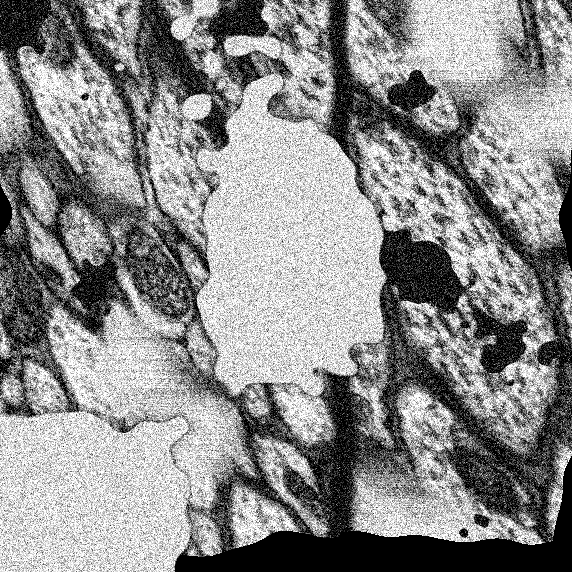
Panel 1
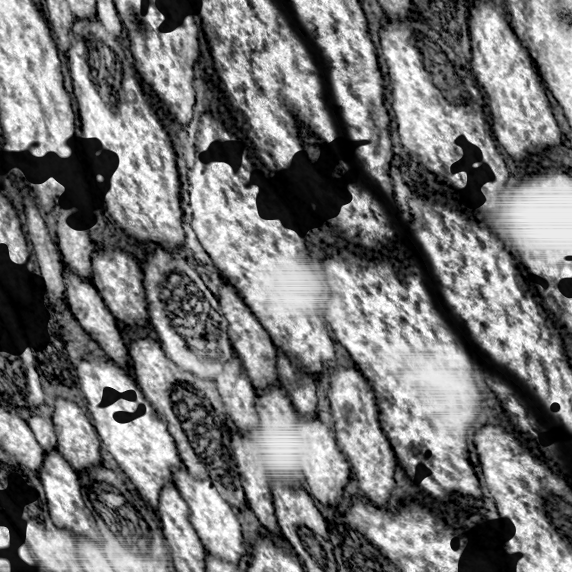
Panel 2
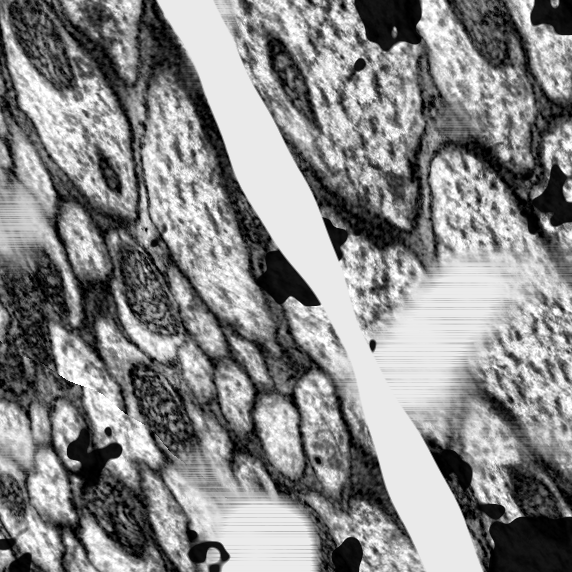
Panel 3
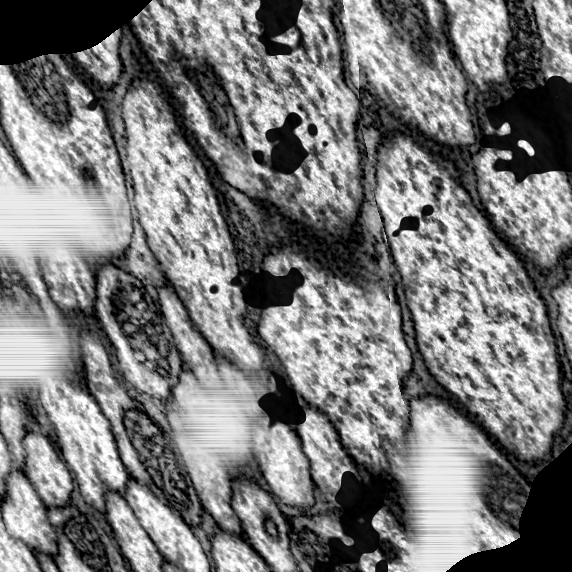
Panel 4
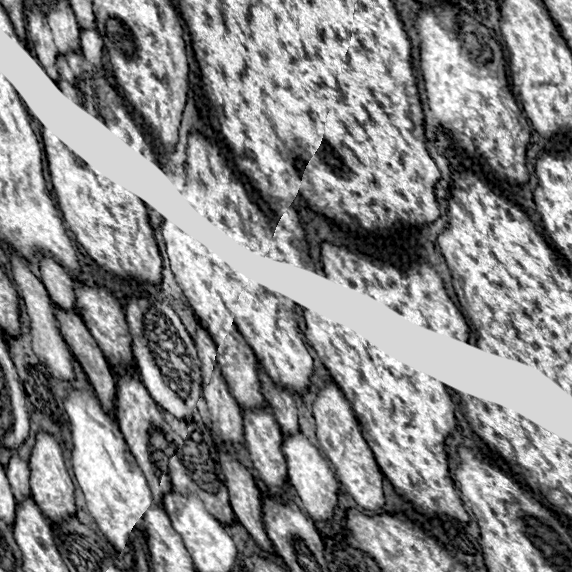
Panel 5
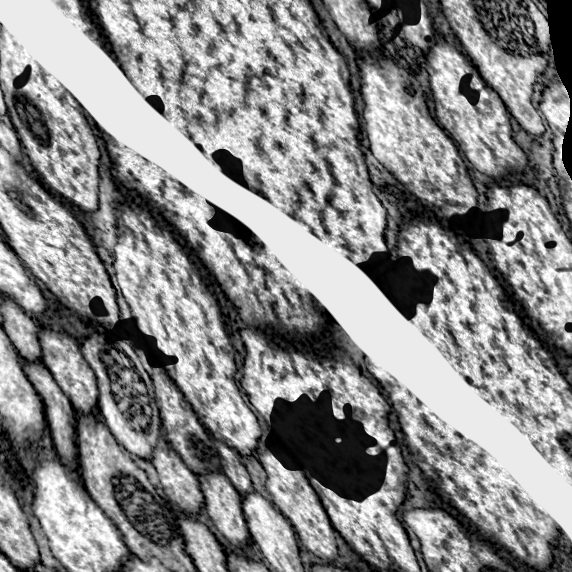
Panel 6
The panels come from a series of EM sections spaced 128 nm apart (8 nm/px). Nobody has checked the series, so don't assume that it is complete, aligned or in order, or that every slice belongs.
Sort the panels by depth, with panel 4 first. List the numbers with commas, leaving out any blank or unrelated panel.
4, 3, 1, 2, 5, 6

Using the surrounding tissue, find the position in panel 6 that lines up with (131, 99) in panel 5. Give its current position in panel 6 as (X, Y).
(46, 168)

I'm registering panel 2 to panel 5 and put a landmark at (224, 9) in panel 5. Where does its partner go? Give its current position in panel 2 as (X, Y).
(235, 4)

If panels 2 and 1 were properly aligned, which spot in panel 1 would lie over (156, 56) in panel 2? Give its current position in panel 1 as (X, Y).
(99, 28)

